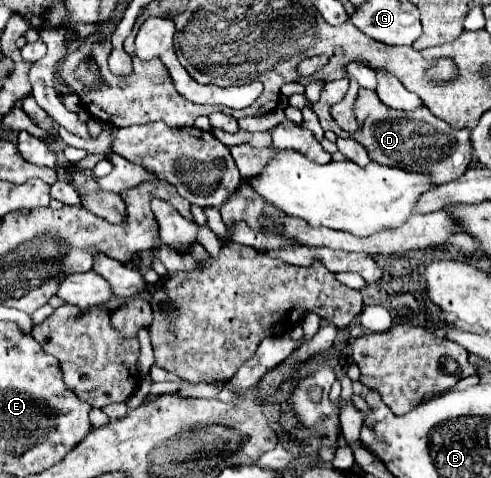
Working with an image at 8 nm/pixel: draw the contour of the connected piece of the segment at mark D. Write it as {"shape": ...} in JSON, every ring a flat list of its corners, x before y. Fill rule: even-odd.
{"shape":[[360,89,356,103,354,103,354,115,358,119,358,131,350,133,346,137,358,141,372,161,400,167,400,169,418,169,432,175,432,181,438,185,456,181,470,163,472,157,472,143,470,143,470,131,468,129,452,129,446,121,434,117,426,107,414,109,414,111,396,111,386,107,376,91]]}

